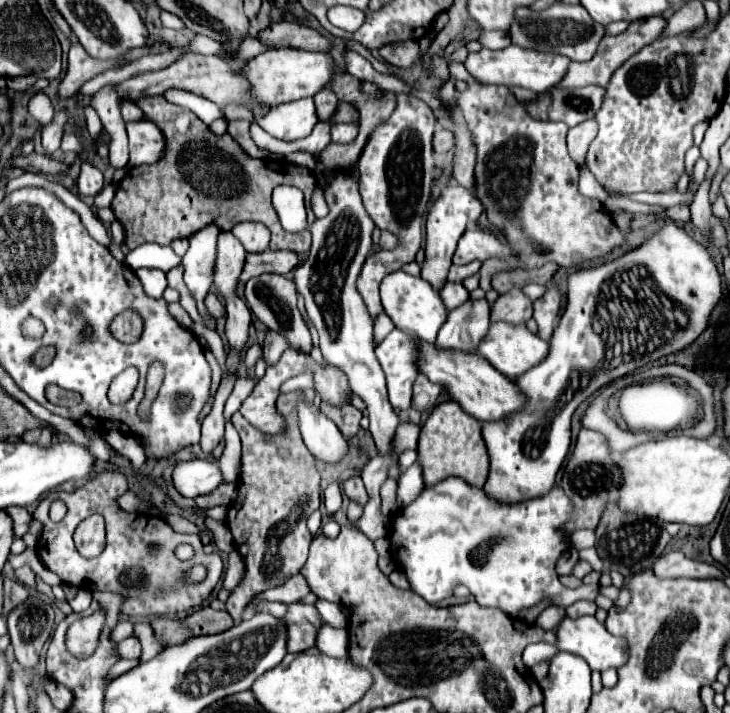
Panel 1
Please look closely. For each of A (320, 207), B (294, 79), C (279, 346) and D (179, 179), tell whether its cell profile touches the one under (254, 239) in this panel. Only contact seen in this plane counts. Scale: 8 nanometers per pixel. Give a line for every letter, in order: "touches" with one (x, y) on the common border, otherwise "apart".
A: apart
B: apart
C: apart
D: touches (251, 221)

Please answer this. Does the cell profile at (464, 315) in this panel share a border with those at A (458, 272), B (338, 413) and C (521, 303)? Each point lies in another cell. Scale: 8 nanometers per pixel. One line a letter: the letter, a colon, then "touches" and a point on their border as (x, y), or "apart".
A: apart
B: apart
C: touches (489, 314)

